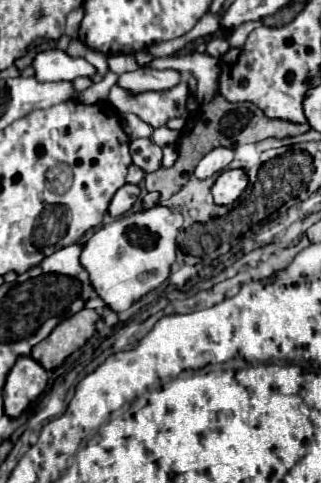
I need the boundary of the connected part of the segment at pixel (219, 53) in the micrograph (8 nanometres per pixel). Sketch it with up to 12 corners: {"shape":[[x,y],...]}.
{"shape":[[213,38],[206,43],[206,53],[222,57],[228,49],[228,40]]}

